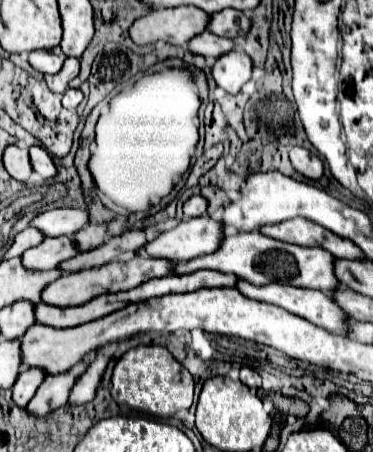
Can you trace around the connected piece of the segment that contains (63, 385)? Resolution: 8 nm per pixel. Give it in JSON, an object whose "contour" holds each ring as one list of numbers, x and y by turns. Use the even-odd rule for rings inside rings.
{"contour":[[79,362,79,366,73,366,71,370,63,372,63,374,55,374,55,376,47,376,43,380,43,384,39,386,37,394,31,398,31,402,27,404,27,412,33,414,35,418,45,418,49,416,53,410,61,408,67,404,67,390,71,390,71,382,75,382,75,378,83,372,83,364]]}

